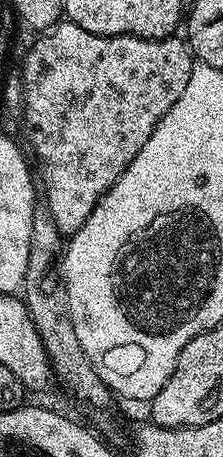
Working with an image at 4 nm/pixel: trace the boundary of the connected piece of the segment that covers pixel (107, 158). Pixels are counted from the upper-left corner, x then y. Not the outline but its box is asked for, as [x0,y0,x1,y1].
[22,21,194,237]

